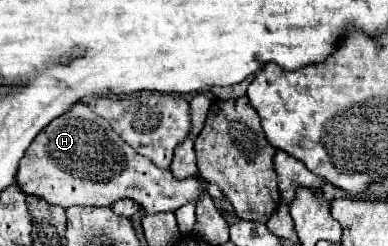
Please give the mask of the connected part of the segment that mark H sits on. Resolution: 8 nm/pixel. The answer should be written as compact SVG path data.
M73 104L35 136L21 158L17 184L23 192L63 208L111 206L121 198L129 198L147 214L175 212L189 202L195 204L203 194L197 176L177 180L169 168L155 166L149 158L137 154L123 142L109 122L93 114L87 104Z

